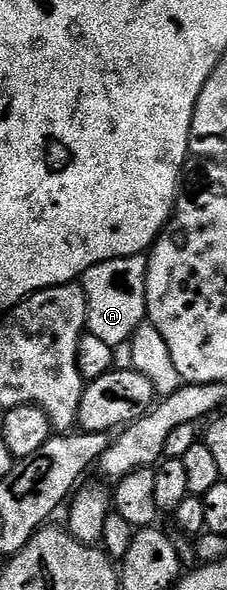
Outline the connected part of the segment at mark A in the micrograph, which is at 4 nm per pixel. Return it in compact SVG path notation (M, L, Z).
M138 253L132 257L109 259L89 267L81 278L87 300L86 332L97 335L114 350L126 346L142 321L147 320L147 259Z

